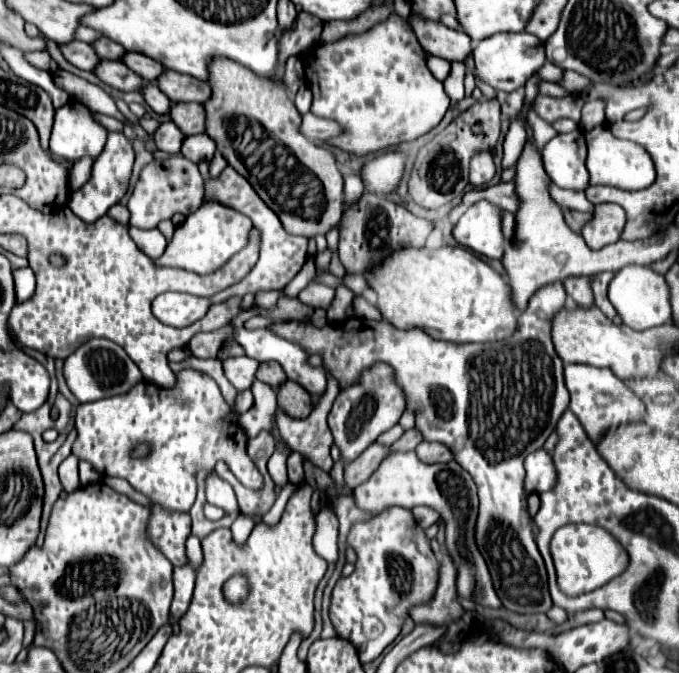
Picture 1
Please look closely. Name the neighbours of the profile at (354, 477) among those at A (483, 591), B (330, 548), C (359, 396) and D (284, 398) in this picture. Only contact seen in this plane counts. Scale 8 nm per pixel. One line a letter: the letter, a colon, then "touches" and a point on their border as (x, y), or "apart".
A: touches (372, 472)
B: apart
C: touches (356, 457)
D: apart

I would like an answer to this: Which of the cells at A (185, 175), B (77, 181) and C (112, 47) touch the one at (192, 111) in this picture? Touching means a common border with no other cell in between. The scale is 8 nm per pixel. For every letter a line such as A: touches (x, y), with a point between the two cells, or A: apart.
A: apart
B: apart
C: apart

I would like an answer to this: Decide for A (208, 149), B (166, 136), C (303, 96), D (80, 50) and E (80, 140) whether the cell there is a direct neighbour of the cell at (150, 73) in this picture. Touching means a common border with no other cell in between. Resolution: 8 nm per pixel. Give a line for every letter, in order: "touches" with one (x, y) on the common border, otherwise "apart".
A: apart
B: apart
C: apart
D: apart
E: apart

